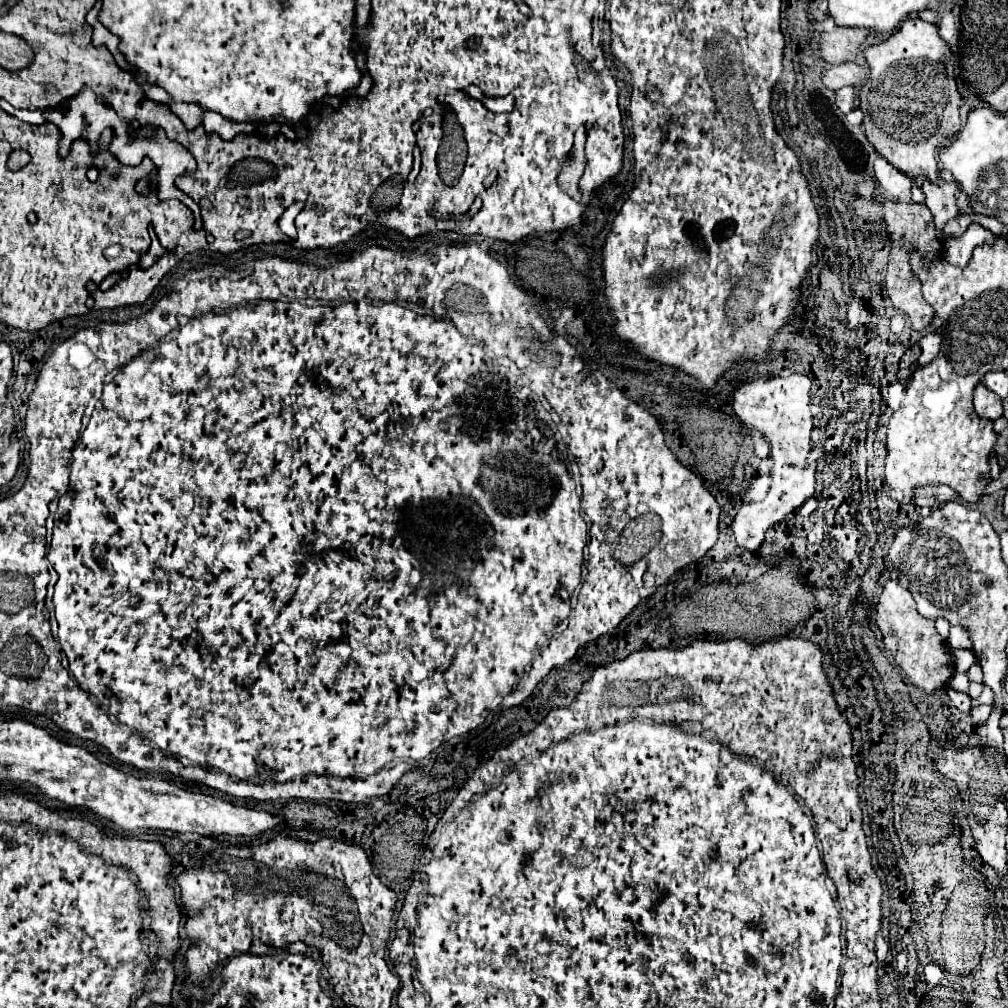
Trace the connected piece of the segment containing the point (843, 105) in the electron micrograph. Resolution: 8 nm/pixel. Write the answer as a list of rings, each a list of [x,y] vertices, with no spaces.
[[[846,86],[846,88],[840,88],[838,92],[836,92],[836,106],[844,112],[844,114],[848,114],[852,108],[854,108],[854,98],[856,96],[856,90],[852,88],[852,86]]]

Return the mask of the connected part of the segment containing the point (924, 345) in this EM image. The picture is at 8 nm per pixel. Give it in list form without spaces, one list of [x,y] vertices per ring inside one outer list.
[[[930,332],[930,334],[926,334],[926,336],[918,342],[920,348],[922,348],[922,354],[918,356],[918,366],[928,364],[928,362],[932,362],[932,360],[938,356],[938,352],[940,352],[940,342],[942,342],[942,336],[940,336],[938,332]]]

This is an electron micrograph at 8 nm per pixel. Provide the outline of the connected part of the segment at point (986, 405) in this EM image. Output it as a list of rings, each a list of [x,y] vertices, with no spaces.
[[[978,384],[974,388],[974,412],[980,418],[996,420],[1002,416],[1002,402],[998,402],[994,394],[988,394],[988,390],[982,384]]]

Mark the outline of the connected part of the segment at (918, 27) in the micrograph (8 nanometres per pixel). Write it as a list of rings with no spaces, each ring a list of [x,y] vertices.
[[[906,18],[900,28],[886,38],[864,50],[864,58],[870,66],[870,78],[860,88],[860,110],[864,114],[862,126],[866,130],[868,142],[898,170],[908,176],[938,180],[938,150],[948,146],[956,132],[960,130],[960,104],[962,96],[956,88],[956,78],[952,68],[944,68],[944,60],[950,58],[950,46],[938,36],[938,28],[920,18]]]

